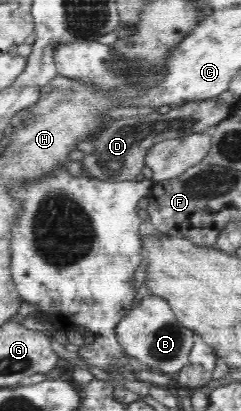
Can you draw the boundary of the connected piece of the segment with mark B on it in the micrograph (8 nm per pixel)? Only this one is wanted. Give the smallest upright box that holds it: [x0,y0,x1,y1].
[115,297,195,377]

